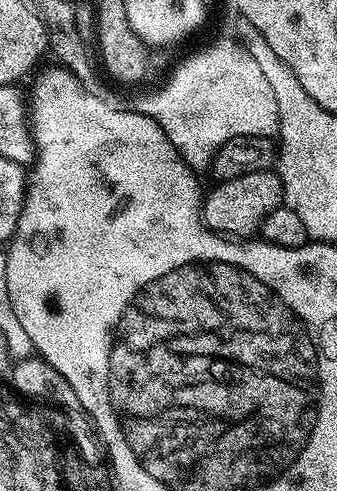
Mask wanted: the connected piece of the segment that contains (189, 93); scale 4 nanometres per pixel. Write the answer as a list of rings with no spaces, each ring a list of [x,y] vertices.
[[[222,39],[184,60],[159,91],[136,103],[137,110],[152,116],[164,129],[168,141],[196,173],[211,166],[214,155],[229,138],[273,136],[278,129],[278,106],[276,97],[272,97],[272,85],[268,85],[260,65],[252,61],[249,50],[230,39]]]

